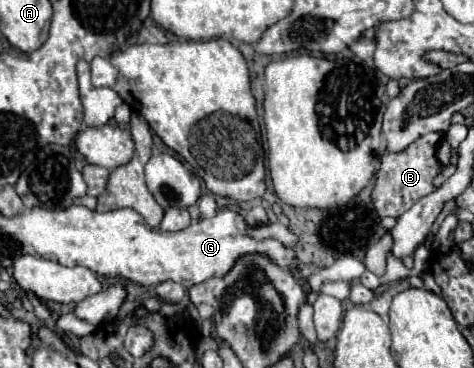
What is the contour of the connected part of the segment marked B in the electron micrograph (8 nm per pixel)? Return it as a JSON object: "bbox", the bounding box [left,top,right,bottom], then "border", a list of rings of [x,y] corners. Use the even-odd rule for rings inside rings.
{"bbox":[372,132,442,218],"border":[[[430,132],[424,138],[415,140],[414,144],[410,144],[404,152],[398,152],[398,154],[384,152],[382,154],[380,170],[376,174],[376,186],[372,190],[372,200],[374,200],[374,206],[380,218],[384,216],[398,218],[406,210],[410,210],[412,204],[418,202],[422,196],[428,196],[434,192],[432,180],[440,172],[440,162],[436,158],[436,144],[440,142],[440,138],[442,136],[438,132]]]}

